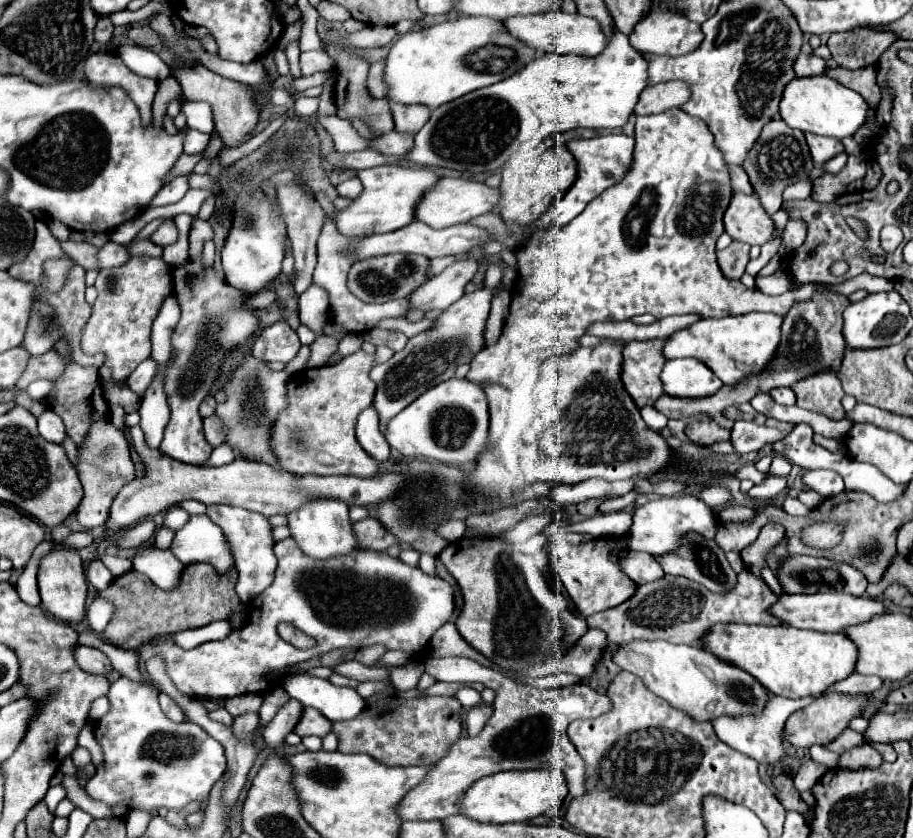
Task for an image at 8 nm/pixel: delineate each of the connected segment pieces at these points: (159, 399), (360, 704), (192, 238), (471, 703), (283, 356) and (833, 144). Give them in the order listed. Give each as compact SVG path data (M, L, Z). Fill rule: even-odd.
M163 371L157 375L153 385L147 389L147 395L143 395L143 401L139 407L139 415L141 415L139 427L145 433L145 443L149 449L159 449L165 427L169 423L169 413L171 413L167 399L163 395L163 379L161 377L163 377Z
M307 673L291 675L285 691L301 705L317 709L329 721L353 719L365 707L365 699L353 687L337 687L327 679L317 679Z
M195 217L191 231L189 231L189 255L201 255L203 249L203 241L213 237L213 229L207 221Z
M461 687L461 689L455 693L455 697L461 701L461 705L463 705L465 709L471 709L471 707L475 707L475 705L481 703L481 695L479 695L475 689L471 689L471 687Z
M279 321L275 325L261 329L261 333L257 335L251 347L251 353L255 359L287 363L297 355L299 347L301 343L299 343L297 333L289 327L289 323Z
M805 133L805 139L807 139L809 151L811 151L813 163L817 167L821 167L827 159L831 159L843 151L843 143L839 139L827 139L827 137L819 137L815 133Z

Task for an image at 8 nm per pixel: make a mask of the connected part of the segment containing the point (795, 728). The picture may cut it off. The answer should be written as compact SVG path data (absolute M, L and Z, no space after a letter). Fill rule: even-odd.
M823 695L817 697L815 703L811 703L805 709L795 711L783 727L783 741L793 745L795 749L809 749L813 745L823 745L829 743L829 739L835 739L835 735L839 735L839 731L843 731L847 727L847 723L859 715L861 707L863 707L865 695L857 695L857 697L847 697L847 695Z

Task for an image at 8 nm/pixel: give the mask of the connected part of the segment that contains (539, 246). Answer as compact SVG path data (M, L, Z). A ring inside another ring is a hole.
M669 109L659 115L637 117L635 125L635 151L633 163L625 177L595 197L585 211L565 227L541 229L515 251L517 257L517 281L513 287L509 317L505 319L503 333L495 345L487 345L473 357L467 379L477 385L501 385L515 389L533 375L539 365L549 359L573 351L577 339L585 327L595 321L623 321L633 315L649 313L657 319L669 315L699 315L701 319L745 315L751 311L787 315L793 303L809 301L817 291L833 291L849 295L859 289L868 293L888 292L894 289L894 281L863 273L841 284L831 283L799 285L779 297L761 293L759 289L747 289L741 281L727 279L715 257L715 241L725 231L723 211L731 201L729 173L721 153L713 145L713 135L703 127L703 121L691 119L681 109Z

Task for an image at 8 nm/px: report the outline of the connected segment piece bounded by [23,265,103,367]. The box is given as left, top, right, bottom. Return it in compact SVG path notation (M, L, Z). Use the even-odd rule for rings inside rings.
M73 267L69 279L67 279L67 285L63 287L63 291L59 291L57 295L41 295L37 301L35 301L35 307L31 311L31 323L27 325L27 333L25 333L25 341L23 341L23 347L31 353L31 355L43 355L47 351L53 349L53 345L63 337L67 335L71 339L71 347L73 347L73 359L79 361L81 365L95 365L95 367L101 367L103 363L103 355L97 353L97 355L85 355L83 349L81 349L81 333L87 325L91 317L91 305L87 305L85 301L85 269L83 267Z

